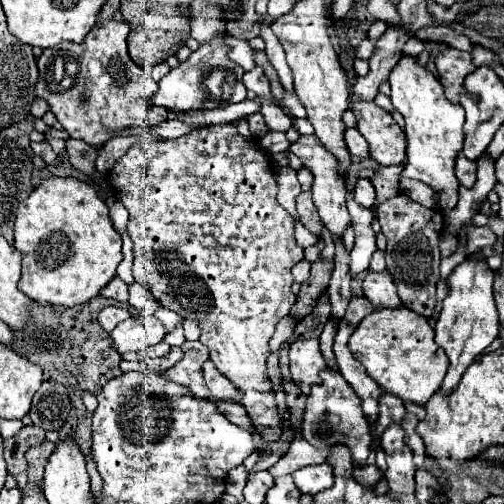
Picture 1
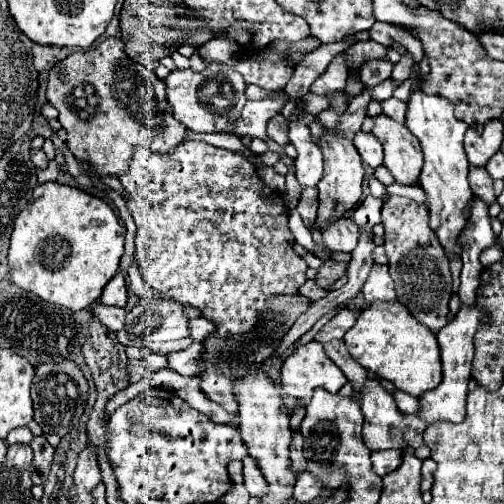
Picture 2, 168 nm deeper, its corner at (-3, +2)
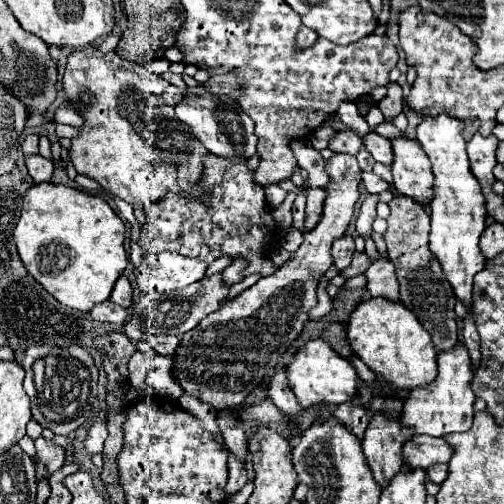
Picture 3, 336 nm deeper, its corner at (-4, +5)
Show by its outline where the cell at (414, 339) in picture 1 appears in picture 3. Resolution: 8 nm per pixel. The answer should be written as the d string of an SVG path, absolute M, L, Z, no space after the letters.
M372 297L356 305L350 313L346 337L350 349L386 383L394 385L396 389L414 389L424 387L436 377L436 349L432 345L430 335L414 313L406 309L398 301L390 301L384 297Z

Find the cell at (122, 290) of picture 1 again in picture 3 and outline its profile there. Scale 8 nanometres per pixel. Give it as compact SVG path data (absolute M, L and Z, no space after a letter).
M122 275L122 277L116 281L114 291L112 291L112 295L110 295L110 301L116 303L116 305L120 305L120 307L124 307L124 309L128 309L128 307L132 305L132 287L130 287L128 277Z

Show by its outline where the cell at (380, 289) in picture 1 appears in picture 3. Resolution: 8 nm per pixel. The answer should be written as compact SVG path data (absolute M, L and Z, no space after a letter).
M378 259L366 271L368 291L372 297L386 297L398 301L398 279L396 269L388 259Z

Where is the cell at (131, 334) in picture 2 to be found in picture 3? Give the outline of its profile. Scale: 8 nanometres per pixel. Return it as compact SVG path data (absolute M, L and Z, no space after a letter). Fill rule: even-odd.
M214 273L210 277L204 277L184 289L176 289L172 293L152 293L144 295L140 303L132 309L130 321L126 323L126 335L134 337L134 321L140 323L140 329L144 329L148 335L176 335L182 337L186 331L194 329L208 313L218 309L226 297L228 297L228 285L222 281L222 273ZM186 293L186 295L184 295Z

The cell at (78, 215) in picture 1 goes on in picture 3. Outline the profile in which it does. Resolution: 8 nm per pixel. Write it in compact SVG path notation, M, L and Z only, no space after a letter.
M38 183L28 189L22 201L22 215L14 229L14 241L28 273L46 287L46 291L56 297L62 305L76 311L90 311L96 303L106 301L112 293L116 279L128 265L128 253L124 249L124 223L112 211L112 207L96 197L82 193L78 189L54 183Z

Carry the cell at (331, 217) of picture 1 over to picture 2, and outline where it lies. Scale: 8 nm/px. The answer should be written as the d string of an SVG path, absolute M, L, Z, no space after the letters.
M343 216L333 224L325 224L323 228L323 244L329 250L353 252L353 248L357 246L357 236L359 236L359 228L349 216Z

